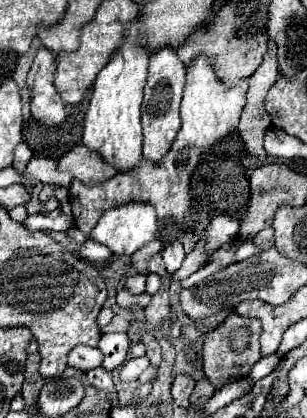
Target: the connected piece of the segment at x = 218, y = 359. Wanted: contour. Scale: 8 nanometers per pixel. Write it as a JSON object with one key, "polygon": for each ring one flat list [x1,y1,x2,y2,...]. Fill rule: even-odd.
{"polygon":[[230,313,216,329,212,329,206,339,204,339,204,351,202,351,202,357,204,357,204,375,210,379,210,383,218,389,226,387,228,383,232,381,238,381,242,379,246,373,250,373,250,369,254,367,256,361,262,359,260,355,260,343,258,343,258,337,260,337,260,321,258,319,252,319,252,317,242,317,238,313],[246,325,250,329,250,345,246,351,242,353,234,353,230,347,228,347,228,341,226,341,226,333,230,333,230,329,236,329,236,327,242,327]]}

